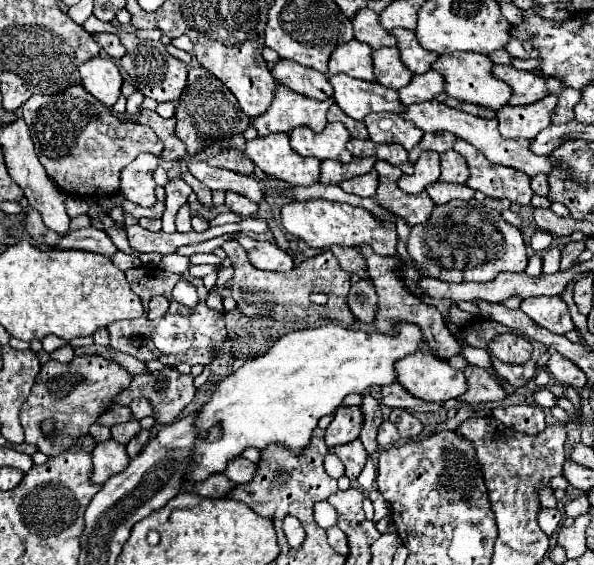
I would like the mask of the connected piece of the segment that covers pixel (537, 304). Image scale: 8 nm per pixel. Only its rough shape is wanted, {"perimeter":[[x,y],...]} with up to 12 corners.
{"perimeter":[[561,297],[523,299],[521,311],[557,335],[575,327]]}

